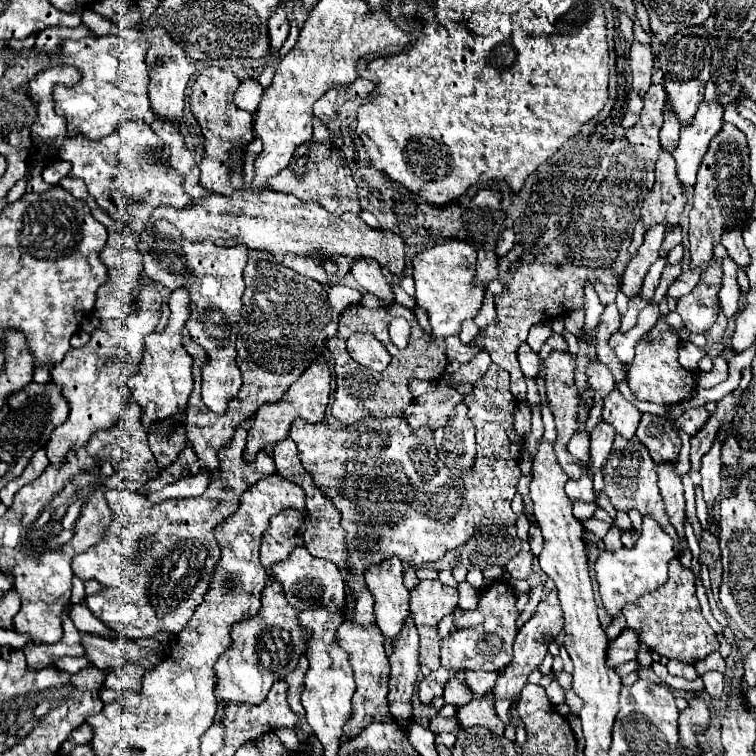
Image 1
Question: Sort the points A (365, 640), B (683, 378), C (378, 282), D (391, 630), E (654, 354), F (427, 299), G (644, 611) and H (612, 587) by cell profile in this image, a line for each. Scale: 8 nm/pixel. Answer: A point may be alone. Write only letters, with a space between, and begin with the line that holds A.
A
B E
C
D
F
G
H

